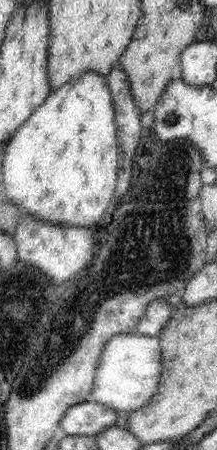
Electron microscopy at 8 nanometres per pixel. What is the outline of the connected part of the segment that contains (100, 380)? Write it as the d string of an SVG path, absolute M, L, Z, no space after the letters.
M131 332L116 334L109 339L101 353L91 393L99 404L130 413L149 404L157 394L161 375L159 335L134 335Z

